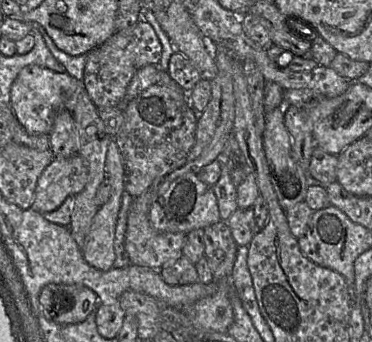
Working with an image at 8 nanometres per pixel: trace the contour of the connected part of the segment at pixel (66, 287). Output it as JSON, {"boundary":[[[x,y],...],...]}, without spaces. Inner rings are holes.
{"boundary":[[[79,284],[46,285],[39,301],[45,317],[61,325],[84,321],[99,305],[98,296]]]}

